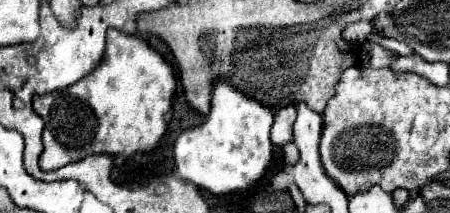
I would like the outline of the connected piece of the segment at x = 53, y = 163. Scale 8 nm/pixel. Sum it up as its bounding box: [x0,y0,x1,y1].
[33,30,175,170]

